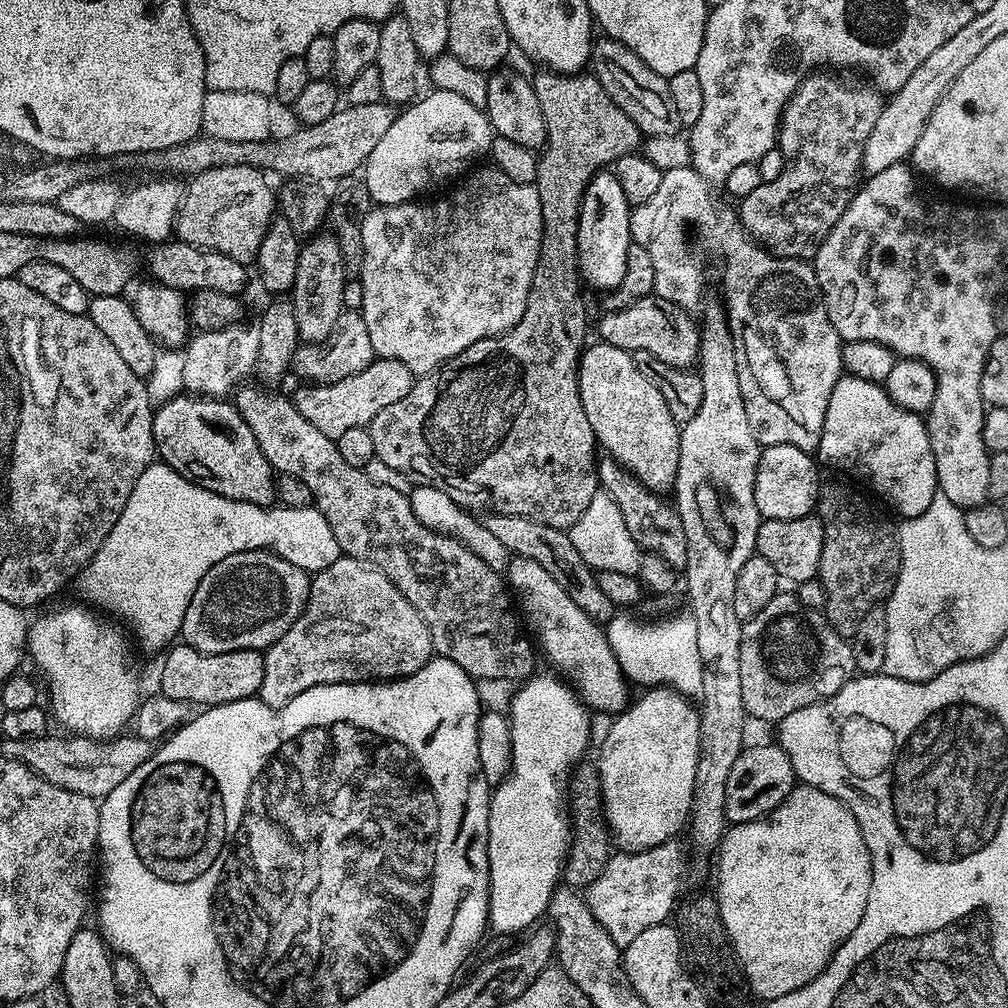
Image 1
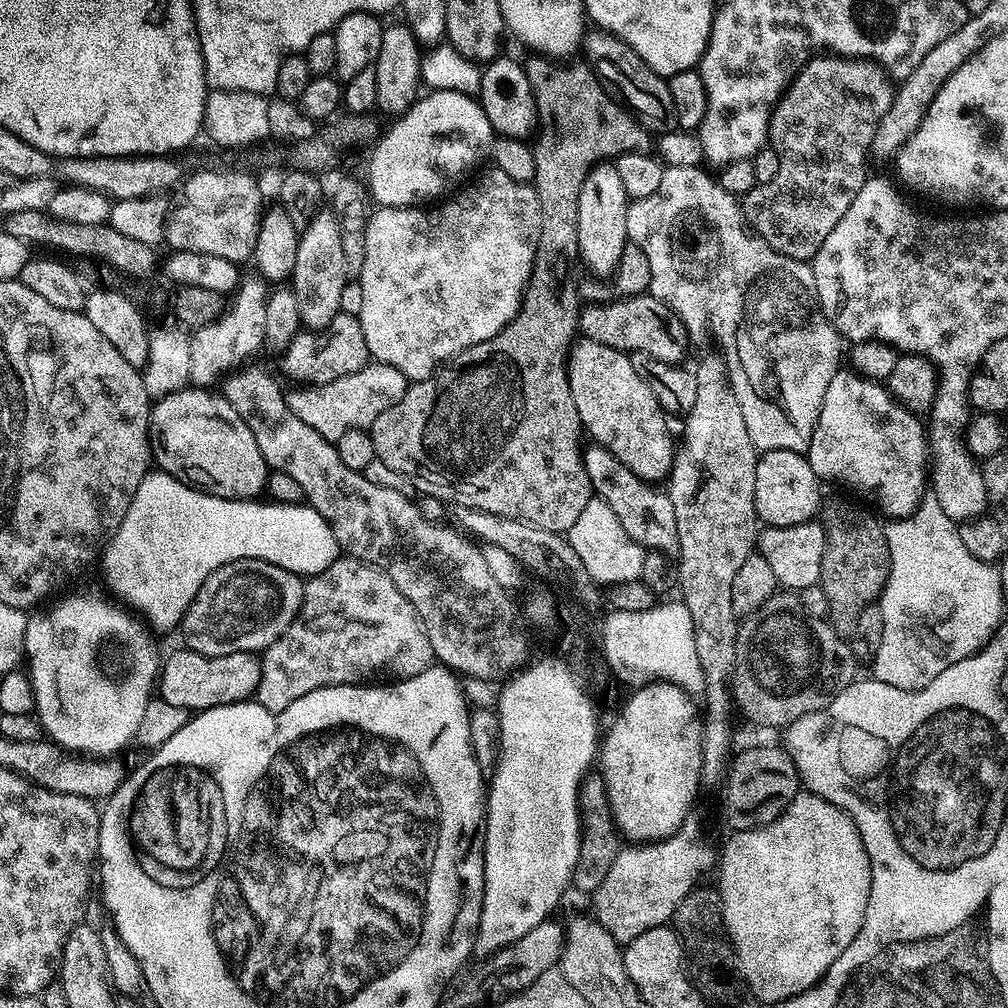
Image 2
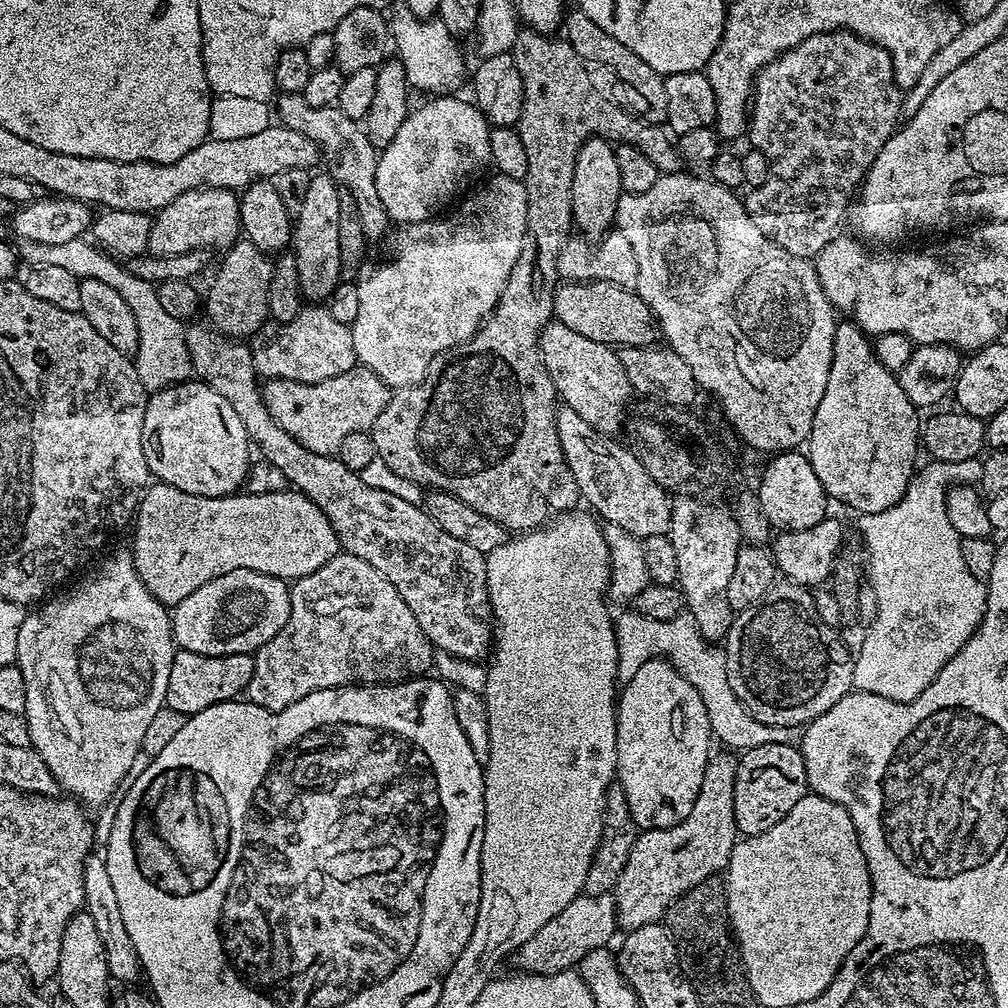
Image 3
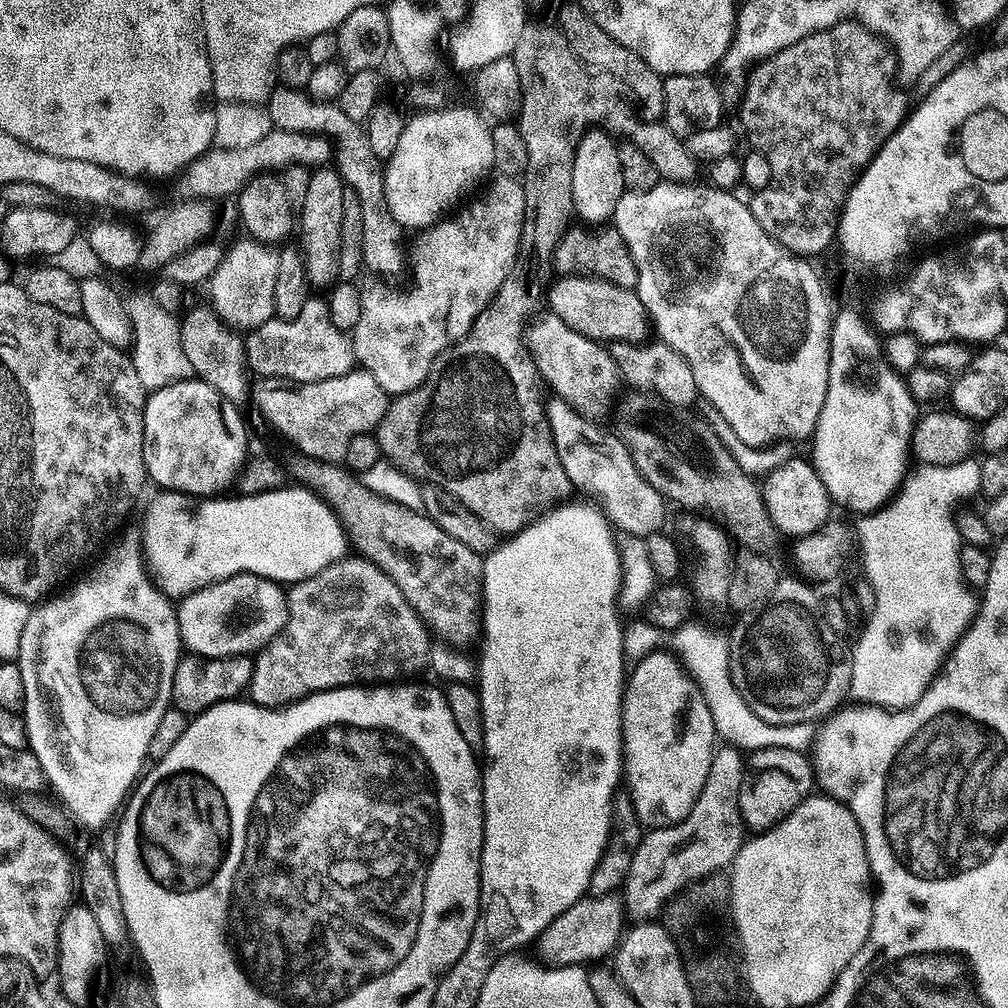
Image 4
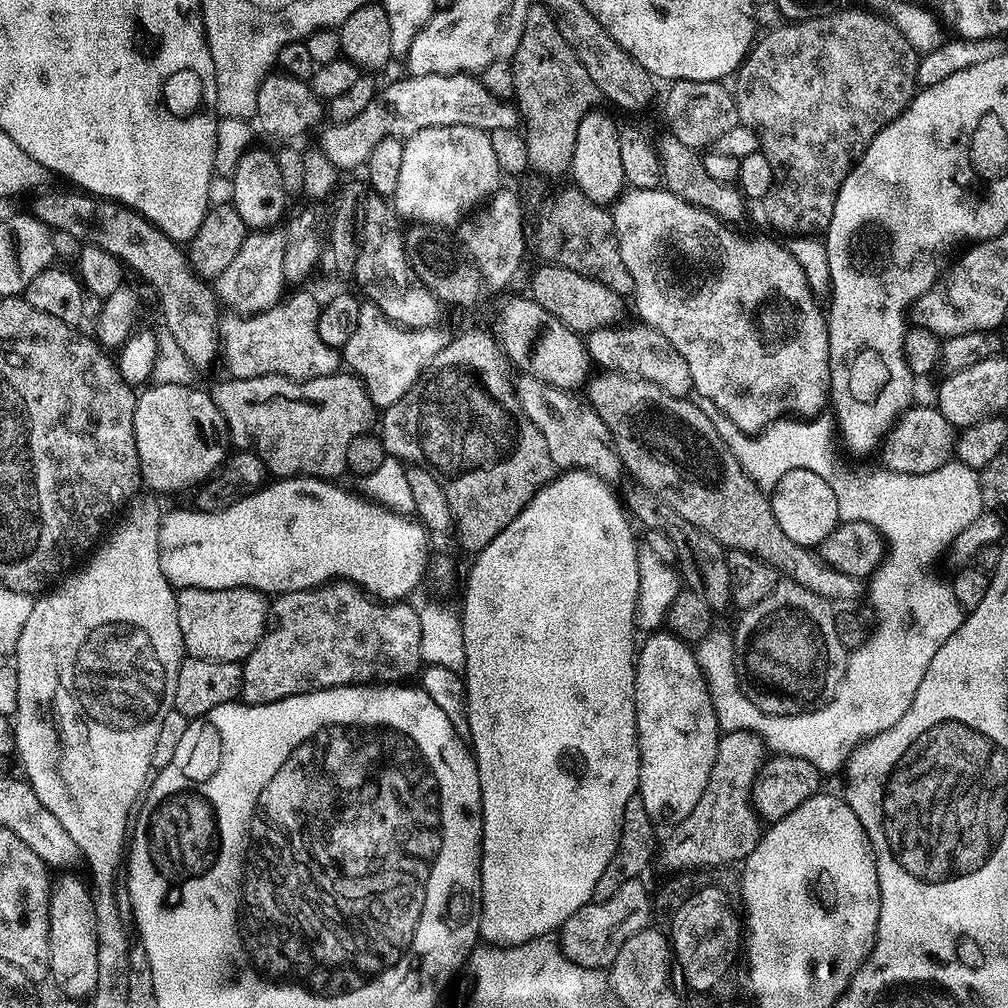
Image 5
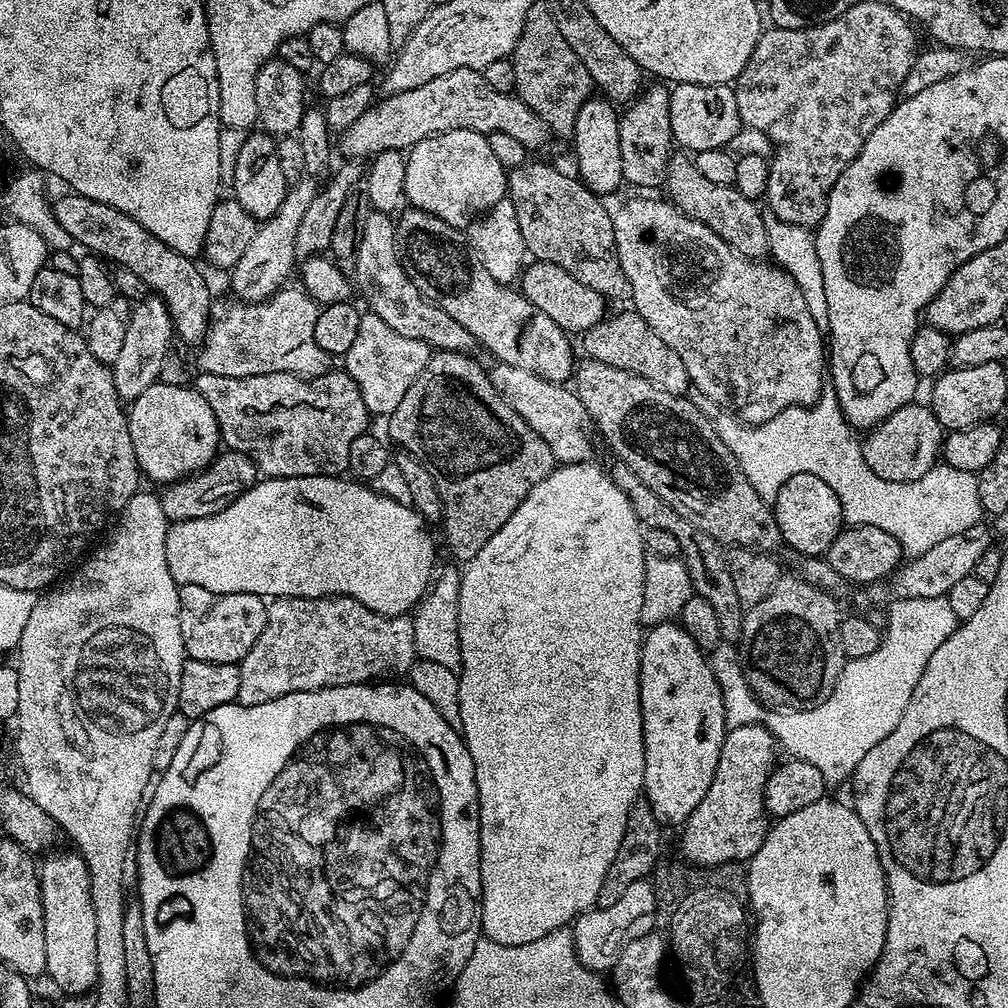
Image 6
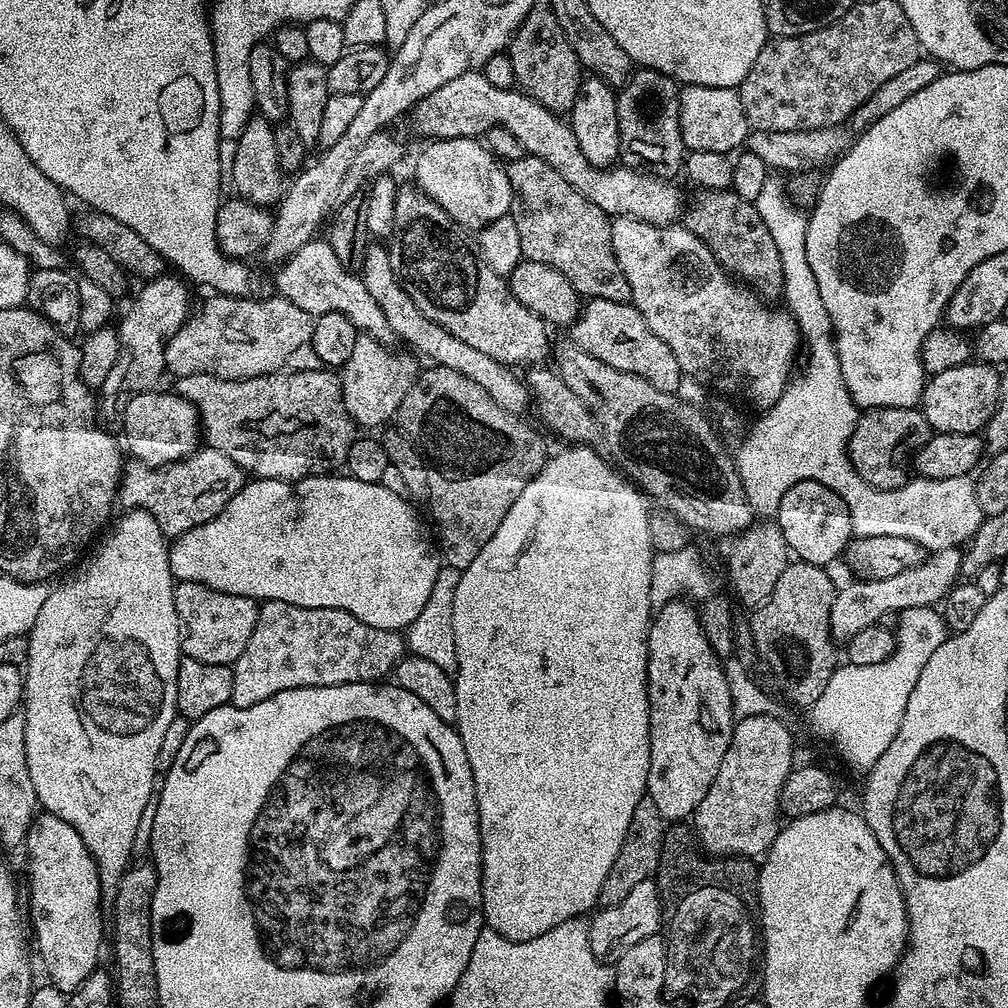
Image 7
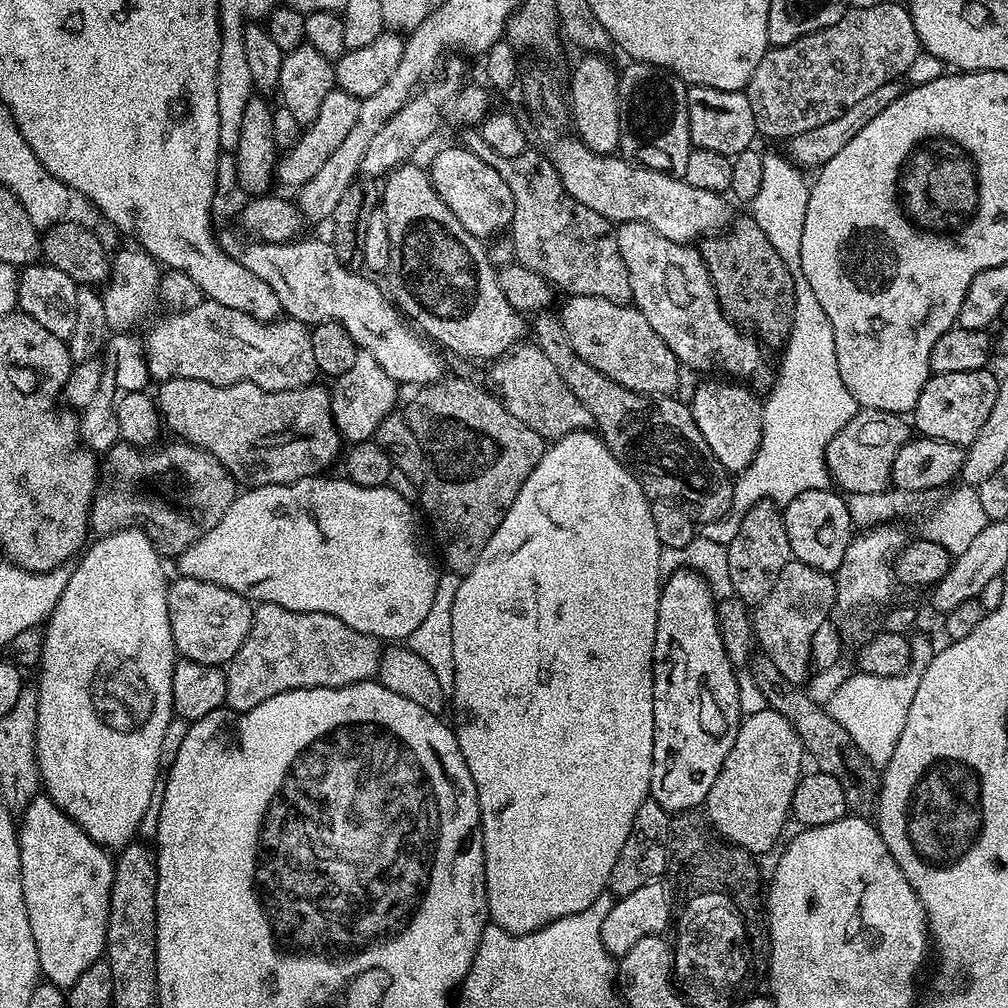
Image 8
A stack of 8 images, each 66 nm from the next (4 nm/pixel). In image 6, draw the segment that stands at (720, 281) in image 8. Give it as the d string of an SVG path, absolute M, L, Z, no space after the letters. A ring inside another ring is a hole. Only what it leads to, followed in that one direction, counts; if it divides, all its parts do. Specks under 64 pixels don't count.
M676 154L668 161L667 188L671 203L681 208L688 216L701 220L703 224L714 229L735 252L753 258L763 257L768 252L768 225L761 205L746 198L731 184L709 182L698 170L691 155Z

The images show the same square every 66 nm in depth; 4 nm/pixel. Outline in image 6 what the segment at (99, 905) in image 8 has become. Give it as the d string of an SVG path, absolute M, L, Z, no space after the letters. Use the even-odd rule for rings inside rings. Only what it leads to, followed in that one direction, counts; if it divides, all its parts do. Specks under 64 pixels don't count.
M75 851L60 852L39 865L46 962L43 971L61 988L64 996L91 993L98 974L98 942L94 942L94 902L90 902L90 878L86 862Z

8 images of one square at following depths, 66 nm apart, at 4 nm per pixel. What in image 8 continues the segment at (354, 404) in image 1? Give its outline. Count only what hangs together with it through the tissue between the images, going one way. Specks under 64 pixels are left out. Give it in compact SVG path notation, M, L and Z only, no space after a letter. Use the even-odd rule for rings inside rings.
M178 378L159 385L158 407L163 423L180 435L177 437L214 454L241 485L261 488L271 484L293 484L307 476L327 473L327 468L335 460L337 463L342 452L342 437L332 417L332 393L327 387L319 388L318 385L313 382L302 388L267 392L250 382L211 384L198 378Z

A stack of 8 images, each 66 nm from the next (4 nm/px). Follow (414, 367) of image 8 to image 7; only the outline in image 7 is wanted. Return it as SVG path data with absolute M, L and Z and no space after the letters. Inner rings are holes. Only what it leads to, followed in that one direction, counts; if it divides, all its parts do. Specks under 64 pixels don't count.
M313 238L306 242L306 246L299 248L277 268L280 269L276 272L275 291L284 299L294 302L294 306L298 306L300 310L306 310L314 318L341 312L346 314L346 318L350 318L350 322L354 322L358 330L363 330L381 342L389 339L386 314L382 314L378 302L370 298L370 290L366 290L363 279L355 271L342 266L342 262L338 262L338 254L334 254L327 239Z

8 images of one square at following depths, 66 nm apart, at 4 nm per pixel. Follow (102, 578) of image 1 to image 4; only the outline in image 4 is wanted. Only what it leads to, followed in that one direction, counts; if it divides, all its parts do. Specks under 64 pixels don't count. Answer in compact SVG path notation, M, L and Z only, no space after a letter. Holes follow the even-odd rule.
M285 486L257 496L237 495L236 500L197 498L167 490L155 494L144 512L144 562L152 583L169 598L189 596L191 592L243 572L274 580L281 586L291 586L326 570L326 566L345 559L350 552L350 539L337 512L310 488Z

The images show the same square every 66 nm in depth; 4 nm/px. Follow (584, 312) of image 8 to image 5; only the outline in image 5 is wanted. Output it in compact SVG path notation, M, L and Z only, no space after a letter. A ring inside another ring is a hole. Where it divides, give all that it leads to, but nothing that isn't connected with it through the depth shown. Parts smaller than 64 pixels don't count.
M613 326L594 330L587 333L586 347L588 359L597 369L620 372L624 376L634 376L638 380L645 380L658 386L667 396L682 396L685 398L693 395L694 389L690 378L690 366L686 366L686 358L670 346L666 338L656 328L639 326L640 328L624 328Z

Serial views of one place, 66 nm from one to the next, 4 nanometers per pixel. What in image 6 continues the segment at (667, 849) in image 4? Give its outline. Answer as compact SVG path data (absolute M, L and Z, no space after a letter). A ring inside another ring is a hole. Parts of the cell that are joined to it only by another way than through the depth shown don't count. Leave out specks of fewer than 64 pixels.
M760 724L728 728L724 733L724 745L718 758L718 770L714 770L714 782L710 782L710 790L706 790L706 798L698 802L694 814L682 826L684 832L680 836L680 852L685 861L697 866L735 865L747 862L762 846L770 827L768 811L764 809L764 787L768 776L777 763L778 745L770 730Z

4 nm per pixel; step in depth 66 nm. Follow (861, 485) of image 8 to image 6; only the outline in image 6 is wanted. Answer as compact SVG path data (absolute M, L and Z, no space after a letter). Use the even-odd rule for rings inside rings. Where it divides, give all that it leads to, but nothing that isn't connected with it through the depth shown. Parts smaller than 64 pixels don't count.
M913 402L894 410L881 424L876 425L862 440L866 466L878 474L878 478L890 482L910 482L922 478L931 468L937 467L942 456L946 430L938 422L927 403Z

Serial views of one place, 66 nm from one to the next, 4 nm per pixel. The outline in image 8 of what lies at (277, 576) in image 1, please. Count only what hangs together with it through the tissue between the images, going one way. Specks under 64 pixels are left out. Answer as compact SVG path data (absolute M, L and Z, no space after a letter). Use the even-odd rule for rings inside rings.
M189 576L173 579L168 586L168 613L174 646L186 660L227 665L234 654L238 654L242 642L246 642L246 634L250 634L253 611L253 605L246 597Z

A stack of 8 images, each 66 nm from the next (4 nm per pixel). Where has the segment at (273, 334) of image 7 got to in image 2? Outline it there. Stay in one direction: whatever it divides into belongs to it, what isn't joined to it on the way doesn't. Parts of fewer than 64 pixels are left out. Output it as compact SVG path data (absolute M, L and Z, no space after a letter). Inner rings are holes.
M337 312L327 327L319 330L301 330L283 349L284 372L290 379L304 386L334 382L354 374L369 363L368 347L362 338L362 326L359 319L345 312Z

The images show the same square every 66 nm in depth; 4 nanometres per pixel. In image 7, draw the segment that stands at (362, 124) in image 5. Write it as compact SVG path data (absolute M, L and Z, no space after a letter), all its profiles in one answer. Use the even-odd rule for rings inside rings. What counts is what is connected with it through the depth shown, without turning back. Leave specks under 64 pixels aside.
M480 70L450 78L446 86L438 86L438 90L426 94L414 105L410 118L412 128L418 135L438 140L459 136L480 138L491 128L510 130L510 134L522 142L527 155L542 158L542 162L554 166L554 170L562 174L562 178L566 178L574 190L590 198L590 202L594 202L594 206L601 208L610 218L634 216L651 224L675 224L686 208L686 200L684 204L671 179L653 176L651 172L639 168L595 168L586 162L586 154L582 154L582 146L578 146L578 138L567 119L546 110L546 106L525 92L516 88L499 88L486 82Z

